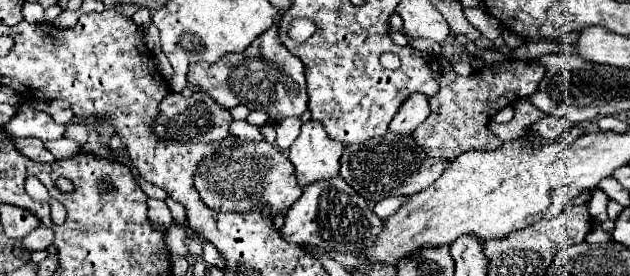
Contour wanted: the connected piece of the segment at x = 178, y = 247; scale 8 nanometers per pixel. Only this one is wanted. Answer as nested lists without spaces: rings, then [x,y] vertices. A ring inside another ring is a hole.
[[[172,225],[172,231],[166,235],[166,245],[168,245],[168,251],[172,249],[172,255],[182,255],[182,257],[188,257],[188,249],[184,245],[184,237],[186,237],[188,229],[180,227],[180,225]]]

